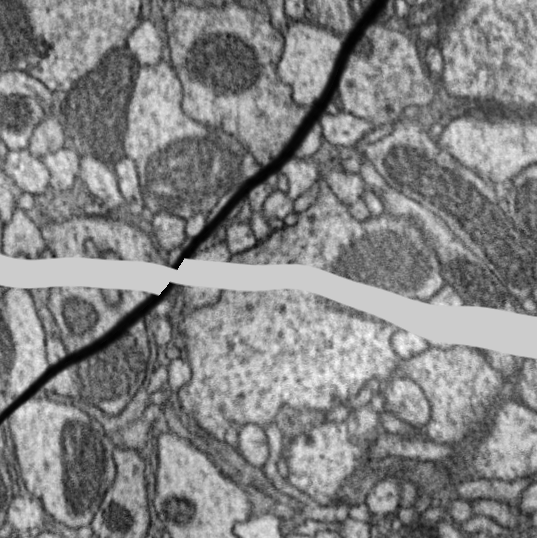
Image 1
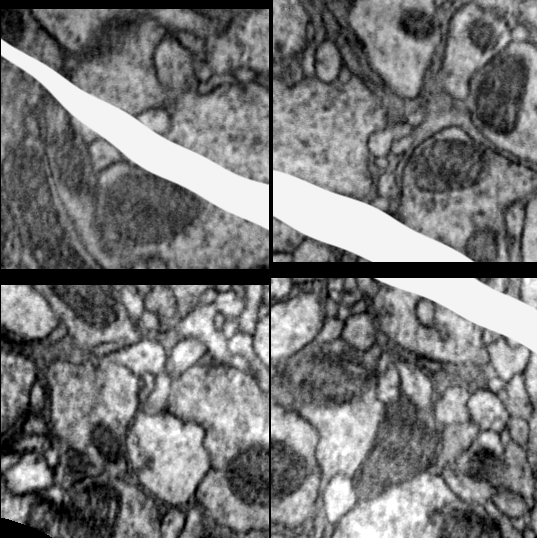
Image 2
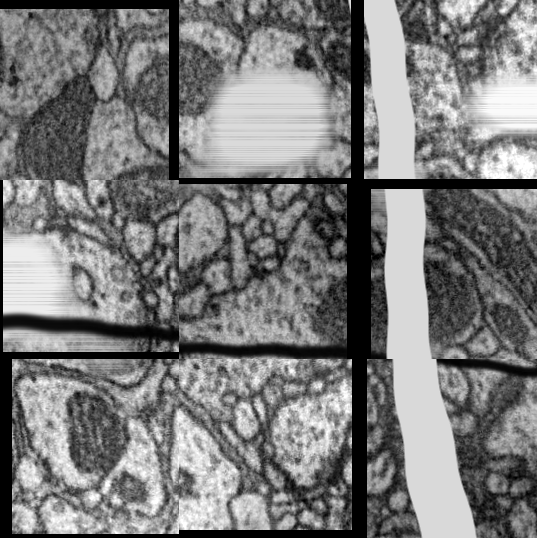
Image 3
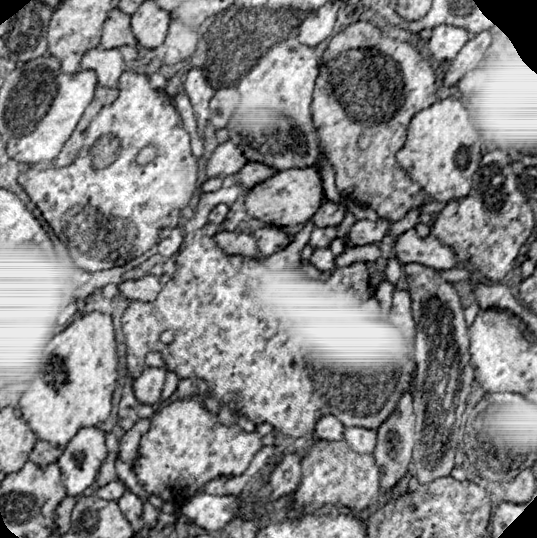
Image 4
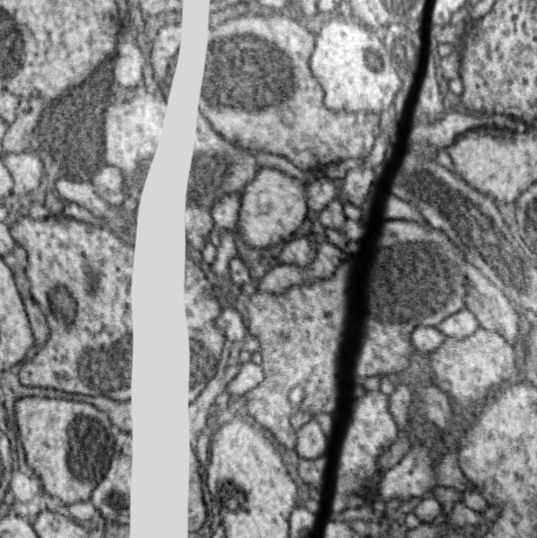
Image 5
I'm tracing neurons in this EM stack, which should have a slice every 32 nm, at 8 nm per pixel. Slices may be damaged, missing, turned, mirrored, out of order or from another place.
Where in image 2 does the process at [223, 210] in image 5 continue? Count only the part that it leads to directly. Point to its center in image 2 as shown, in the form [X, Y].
[331, 329]

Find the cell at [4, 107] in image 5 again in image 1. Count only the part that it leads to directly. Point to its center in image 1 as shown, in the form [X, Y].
[10, 82]

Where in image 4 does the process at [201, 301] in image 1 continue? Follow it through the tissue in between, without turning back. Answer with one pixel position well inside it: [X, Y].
[243, 245]

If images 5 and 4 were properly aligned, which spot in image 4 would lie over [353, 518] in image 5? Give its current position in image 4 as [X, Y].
[153, 506]

